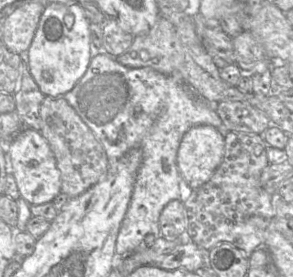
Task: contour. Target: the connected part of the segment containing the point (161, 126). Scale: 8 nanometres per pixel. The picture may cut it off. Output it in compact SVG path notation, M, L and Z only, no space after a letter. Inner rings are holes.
M107 53L94 56L82 78L63 97L103 146L108 165L117 162L133 148L139 148L142 151L142 163L138 169L130 203L116 240L115 252L119 260L142 248L142 243L147 235L159 237L159 217L164 207L174 200L184 203L191 195L193 190L183 180L177 167L177 152L184 134L190 128L199 125L213 126L224 136L226 129L212 105L216 103L208 103L182 80L164 75L150 67L126 67ZM163 163L166 163L167 170L163 169Z

